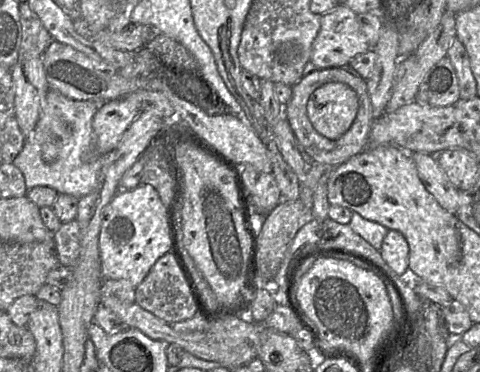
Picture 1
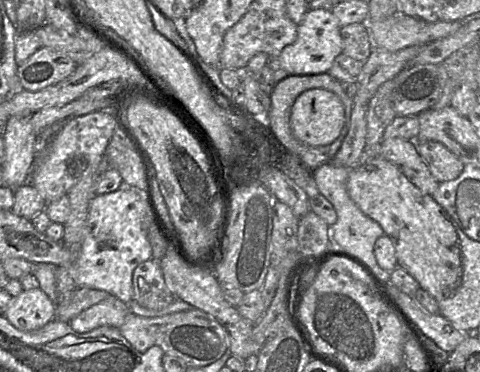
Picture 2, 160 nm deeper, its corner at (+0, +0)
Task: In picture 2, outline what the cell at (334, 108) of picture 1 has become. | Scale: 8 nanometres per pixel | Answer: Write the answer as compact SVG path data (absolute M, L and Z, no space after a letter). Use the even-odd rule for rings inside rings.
M310 89L295 100L290 125L295 138L310 146L326 146L341 134L345 109L341 99L324 89Z

